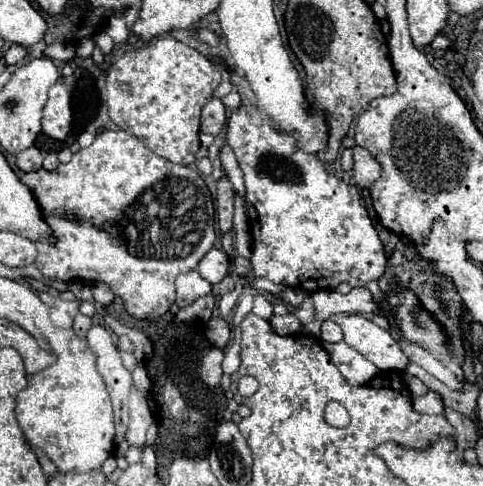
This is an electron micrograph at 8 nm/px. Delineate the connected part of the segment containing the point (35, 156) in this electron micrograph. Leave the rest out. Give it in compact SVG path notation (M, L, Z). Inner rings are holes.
M30 147L22 153L18 153L16 157L16 167L24 173L34 173L34 171L40 171L42 169L42 161L44 161L44 155L36 149L36 147Z

